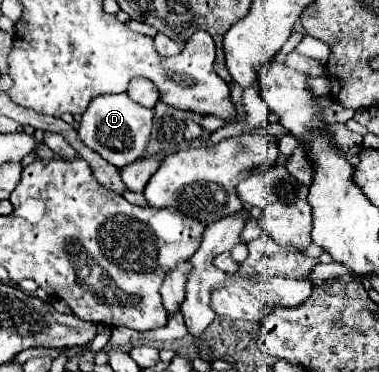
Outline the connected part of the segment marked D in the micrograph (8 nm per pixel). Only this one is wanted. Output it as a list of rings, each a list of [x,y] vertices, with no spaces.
[[[127,93],[101,95],[95,97],[95,101],[91,101],[87,111],[83,113],[79,125],[79,137],[87,147],[97,151],[107,163],[121,169],[123,165],[129,165],[145,155],[147,141],[151,137],[151,119],[153,109],[135,103]]]

